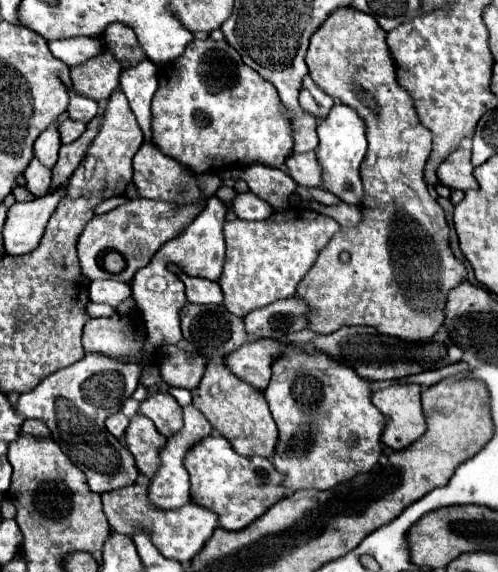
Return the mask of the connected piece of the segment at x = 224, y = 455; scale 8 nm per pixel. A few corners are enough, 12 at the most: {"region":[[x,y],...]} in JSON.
{"region":[[194,444],[190,496],[242,530],[286,496],[268,458]]}

